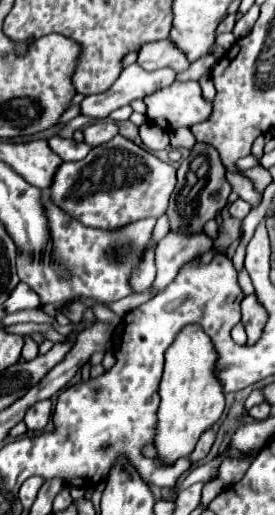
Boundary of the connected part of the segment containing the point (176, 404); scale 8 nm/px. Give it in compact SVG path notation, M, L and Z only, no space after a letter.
M187 324L181 328L173 344L165 352L165 372L159 384L159 428L155 436L157 456L171 464L181 456L189 456L197 444L197 438L211 428L225 410L223 384L217 376L219 354L211 338L199 328L199 324Z

